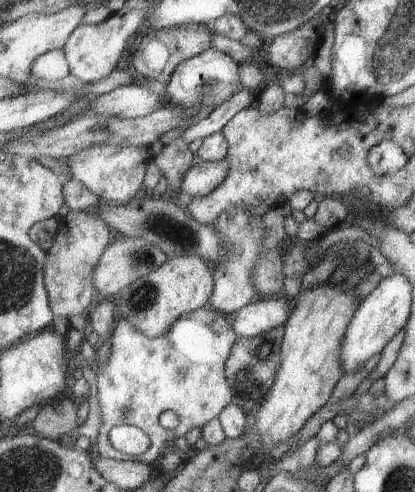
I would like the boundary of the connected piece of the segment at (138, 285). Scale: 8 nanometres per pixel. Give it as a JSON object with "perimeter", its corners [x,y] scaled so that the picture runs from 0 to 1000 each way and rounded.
{"perimeter":[[[410,522],[400,535],[292,583],[275,606],[282,644],[304,648],[342,681],[395,681],[436,640],[499,624],[511,596],[513,567],[501,533],[484,522]]]}

